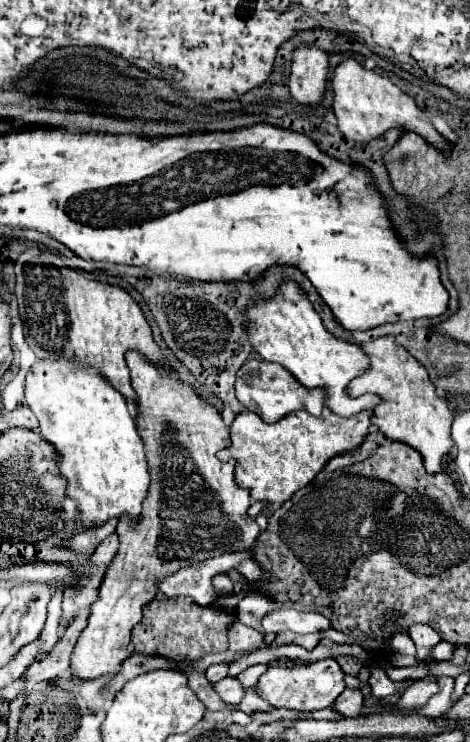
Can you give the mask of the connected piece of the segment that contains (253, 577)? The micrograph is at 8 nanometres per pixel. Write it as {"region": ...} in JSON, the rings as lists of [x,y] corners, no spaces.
{"region":[[[246,559],[246,561],[242,561],[238,567],[236,567],[236,571],[240,573],[240,575],[244,575],[248,581],[258,581],[258,579],[262,579],[260,575],[260,569],[256,567],[256,563],[254,561],[250,561],[250,559]]]}

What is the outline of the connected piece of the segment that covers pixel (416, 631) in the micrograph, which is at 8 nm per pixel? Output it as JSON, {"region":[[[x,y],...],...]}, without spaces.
{"region":[[[414,624],[408,630],[408,634],[415,642],[417,650],[416,658],[420,661],[426,660],[427,658],[433,660],[430,650],[441,640],[438,633],[429,625]]]}

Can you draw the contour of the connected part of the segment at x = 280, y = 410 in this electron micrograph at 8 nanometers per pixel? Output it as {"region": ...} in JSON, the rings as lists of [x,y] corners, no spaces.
{"region":[[[250,359],[246,361],[236,375],[236,397],[238,401],[252,413],[258,413],[266,423],[276,423],[284,415],[306,409],[310,415],[322,415],[326,393],[324,389],[310,389],[306,391],[300,383],[296,383],[294,375],[290,375],[286,369],[278,367],[276,363],[266,363],[262,359]]]}

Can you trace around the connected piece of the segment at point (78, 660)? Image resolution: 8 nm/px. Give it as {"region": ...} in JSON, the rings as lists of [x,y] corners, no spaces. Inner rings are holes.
{"region":[[[128,351],[126,361],[132,387],[138,393],[136,421],[146,447],[152,483],[142,503],[138,527],[126,519],[120,519],[116,527],[120,537],[118,553],[104,575],[88,627],[72,653],[70,669],[76,681],[114,677],[120,671],[122,661],[128,657],[130,631],[140,623],[142,607],[158,591],[154,579],[222,553],[246,551],[260,533],[256,521],[246,513],[252,505],[250,491],[234,483],[236,463],[222,463],[216,457],[230,443],[222,415],[198,397],[188,383],[174,379],[172,371],[158,371],[136,351]]]}

